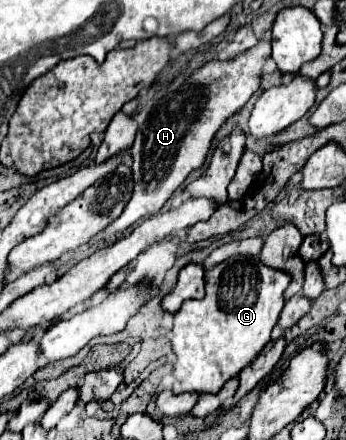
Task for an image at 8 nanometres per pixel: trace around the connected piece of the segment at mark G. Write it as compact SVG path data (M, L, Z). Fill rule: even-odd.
M230 258L220 266L214 266L206 272L206 296L202 300L188 300L174 314L172 328L172 350L176 354L174 362L174 384L172 392L196 392L196 394L216 394L230 378L234 378L242 368L250 366L252 360L262 352L262 348L270 342L270 332L280 318L284 308L284 290L290 280L282 270L272 270L258 262L258 258ZM178 354L198 354L196 358L180 358Z

